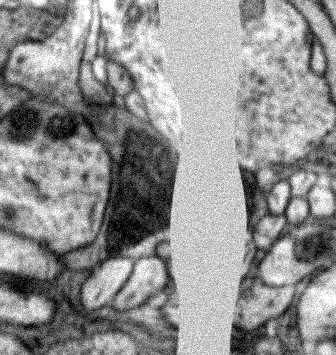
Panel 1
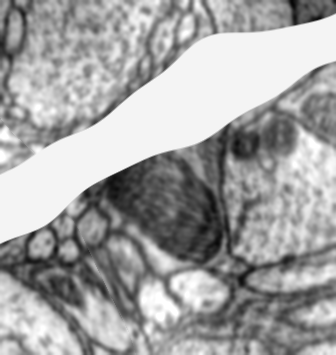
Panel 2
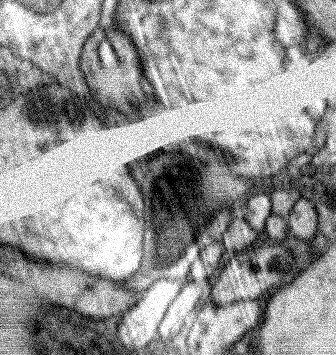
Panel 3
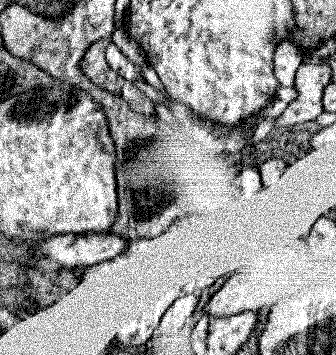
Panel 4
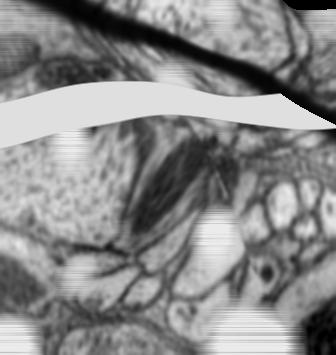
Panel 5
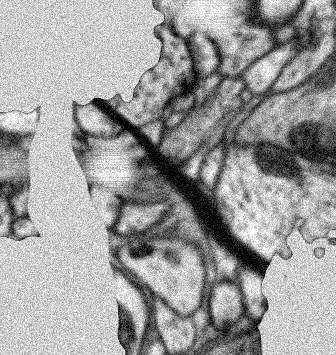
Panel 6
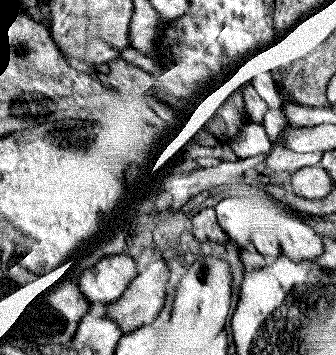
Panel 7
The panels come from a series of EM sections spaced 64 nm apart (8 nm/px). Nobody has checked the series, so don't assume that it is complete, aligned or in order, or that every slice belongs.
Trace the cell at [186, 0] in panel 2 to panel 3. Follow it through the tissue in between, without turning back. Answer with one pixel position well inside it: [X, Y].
[110, 2]

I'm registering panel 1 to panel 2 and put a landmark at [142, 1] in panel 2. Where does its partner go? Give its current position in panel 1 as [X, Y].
[127, 38]

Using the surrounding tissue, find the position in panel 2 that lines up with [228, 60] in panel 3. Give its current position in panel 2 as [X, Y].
[71, 47]

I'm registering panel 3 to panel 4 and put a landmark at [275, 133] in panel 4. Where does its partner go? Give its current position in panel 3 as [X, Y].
[296, 172]

